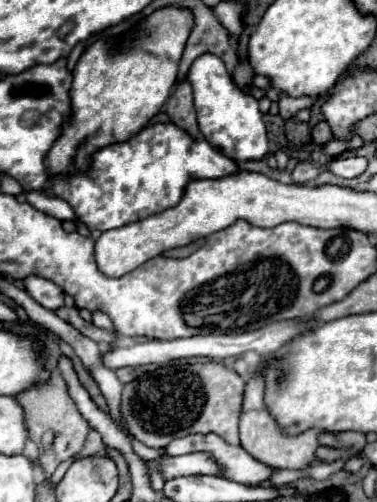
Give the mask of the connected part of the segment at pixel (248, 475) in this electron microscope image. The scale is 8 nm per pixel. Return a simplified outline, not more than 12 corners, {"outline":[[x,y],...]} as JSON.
{"outline":[[216,433],[174,439],[164,455],[212,453],[224,477],[260,485],[274,471]]}

